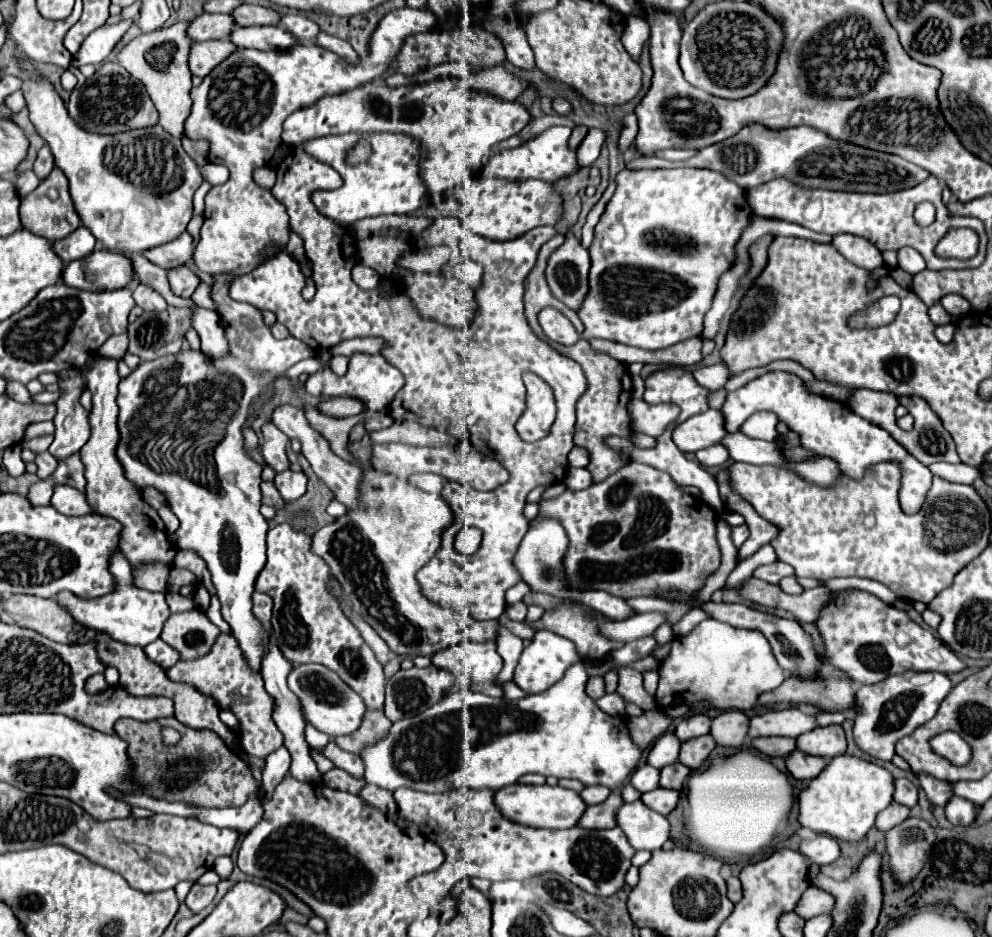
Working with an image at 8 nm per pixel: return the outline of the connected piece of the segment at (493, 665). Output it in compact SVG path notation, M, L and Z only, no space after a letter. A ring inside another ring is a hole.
M470 639L456 643L456 645L448 647L446 651L434 653L432 663L436 667L448 669L452 673L460 673L460 665L462 665L462 671L474 683L494 681L496 675L500 673L502 665L504 665L502 657L496 651L494 641L476 643L476 641L470 641Z

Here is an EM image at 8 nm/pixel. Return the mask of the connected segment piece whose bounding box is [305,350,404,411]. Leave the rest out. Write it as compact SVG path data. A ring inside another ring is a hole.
M330 350L321 351L317 357L326 363L326 367L320 371L309 376L305 383L305 389L310 395L348 395L348 397L356 397L356 399L362 399L370 409L370 411L382 411L386 409L394 395L404 387L404 377L402 373L390 365L382 355L364 355L364 353L356 353L352 355L350 363L348 363L348 373L344 377L336 377L330 369L330 360L333 355Z

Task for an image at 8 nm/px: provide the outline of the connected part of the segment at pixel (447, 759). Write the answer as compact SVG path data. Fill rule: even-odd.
M582 661L568 667L564 677L544 693L530 695L518 701L494 699L480 691L460 689L446 695L440 703L412 719L396 721L380 743L368 747L362 753L366 765L364 779L384 789L416 787L418 791L440 793L448 787L470 787L470 789L502 789L518 781L526 773L554 775L558 779L580 779L584 785L606 785L608 789L622 787L630 773L636 769L642 751L632 743L624 717L610 717L600 711L594 701L586 695L584 687L588 673Z

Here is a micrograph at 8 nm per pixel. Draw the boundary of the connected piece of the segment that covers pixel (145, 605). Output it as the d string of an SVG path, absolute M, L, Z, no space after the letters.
M120 551L116 555L112 555L112 575L116 575L116 581L118 581L118 587L112 595L104 595L100 599L80 599L80 597L72 595L70 591L62 591L56 595L56 599L60 603L64 603L68 607L68 611L72 611L74 619L78 623L84 623L84 627L104 631L112 639L128 643L128 645L146 647L148 643L152 643L160 637L162 627L164 627L166 619L170 617L170 609L166 605L164 593L140 591L138 587L132 587L130 567Z

